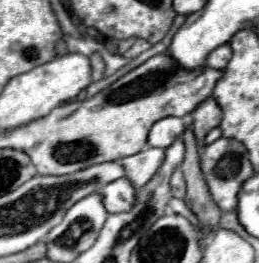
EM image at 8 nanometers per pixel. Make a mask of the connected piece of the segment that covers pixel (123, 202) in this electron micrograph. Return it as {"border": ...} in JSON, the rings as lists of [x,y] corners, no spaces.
{"border":[[[117,179],[115,183],[107,183],[99,187],[97,193],[103,195],[103,205],[107,207],[109,213],[129,211],[135,201],[135,189],[127,179]]]}

